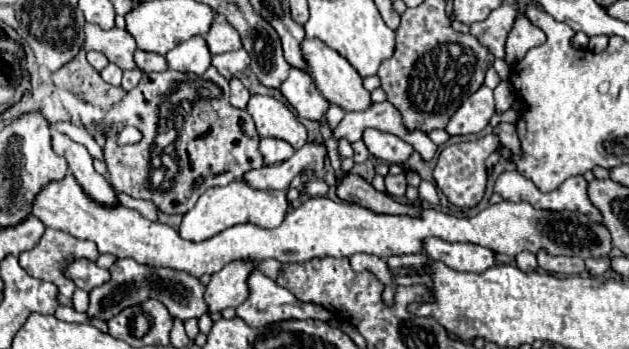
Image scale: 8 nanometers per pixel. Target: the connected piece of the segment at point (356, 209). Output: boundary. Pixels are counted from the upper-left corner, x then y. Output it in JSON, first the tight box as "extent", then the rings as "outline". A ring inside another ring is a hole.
{"extent":[33,174,613,278],"outline":[[[67,174],[65,180],[49,184],[39,192],[37,204],[33,204],[33,216],[37,216],[49,228],[57,228],[75,238],[95,242],[103,254],[133,258],[139,264],[149,266],[185,270],[197,278],[203,274],[213,274],[237,258],[255,258],[259,262],[267,258],[277,258],[281,262],[307,262],[311,258],[325,256],[349,258],[357,252],[367,252],[381,258],[389,258],[393,254],[413,254],[423,250],[423,240],[429,236],[437,236],[447,242],[471,242],[509,256],[517,256],[523,250],[531,254],[545,250],[551,256],[577,256],[585,260],[605,258],[613,248],[607,226],[593,222],[587,214],[569,210],[537,210],[529,202],[515,204],[507,200],[485,208],[473,218],[455,218],[439,210],[423,210],[419,218],[411,218],[375,214],[363,206],[333,202],[329,198],[311,198],[289,212],[279,228],[265,230],[253,224],[237,224],[209,240],[189,242],[183,240],[171,226],[151,222],[137,210],[125,208],[121,204],[105,206],[95,202],[83,192],[73,174]]]}

